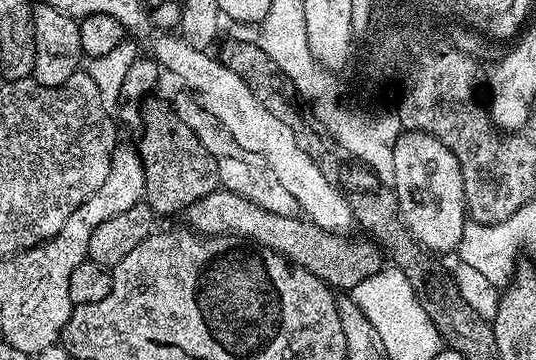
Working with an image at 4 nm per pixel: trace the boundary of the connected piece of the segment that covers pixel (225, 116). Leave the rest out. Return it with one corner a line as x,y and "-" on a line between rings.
166,31
158,36
162,37
155,39
152,56
163,70
167,74
175,73
190,88
187,90
197,96
208,115
215,117
228,131
228,135
232,135
232,139
244,147
244,151
260,155
260,159
272,167
276,179
280,179
280,184
292,194
292,199
296,199
299,210
311,223
329,233
349,234
349,229
356,225
354,209
341,189
326,178
324,171
320,171
312,159
308,159
308,154
296,143
292,127
276,119
276,115
272,115
272,111
268,111
268,107
264,107
264,103
252,95
248,83
244,83
236,71
224,67
217,56
209,57
211,54
207,50
190,46
181,35
173,32

